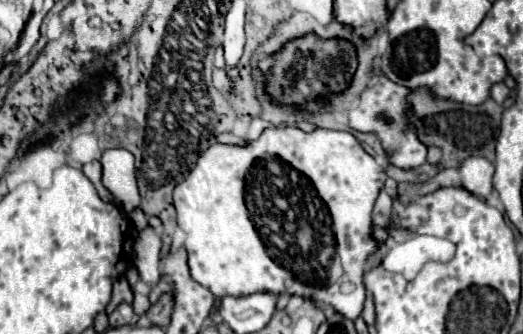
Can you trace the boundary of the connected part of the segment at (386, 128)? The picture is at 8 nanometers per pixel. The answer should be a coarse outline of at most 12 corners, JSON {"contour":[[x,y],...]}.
{"contour":[[380,76],[350,108],[350,126],[374,132],[394,166],[416,170],[426,146],[406,126],[410,90]]}

